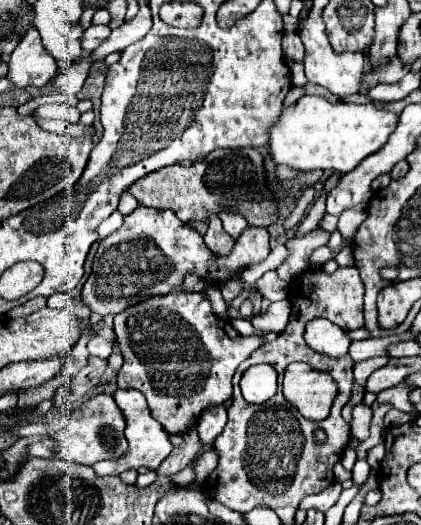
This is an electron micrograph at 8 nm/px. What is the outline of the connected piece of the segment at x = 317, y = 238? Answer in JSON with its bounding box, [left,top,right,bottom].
[277,229,329,281]

